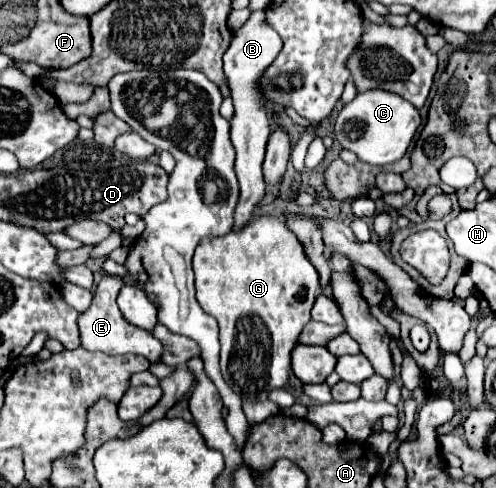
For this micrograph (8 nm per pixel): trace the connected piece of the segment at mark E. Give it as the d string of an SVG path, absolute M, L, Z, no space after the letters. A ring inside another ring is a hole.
M103 275L103 279L99 281L91 307L87 311L83 311L77 319L79 325L79 333L81 333L81 347L85 347L87 351L101 351L107 355L127 355L127 353L139 353L143 357L147 357L151 363L157 363L161 353L163 353L163 345L149 333L143 329L137 329L135 325L127 323L115 303L117 293L121 289L121 277L113 277L113 275ZM129 349L139 349L139 351L129 351Z

